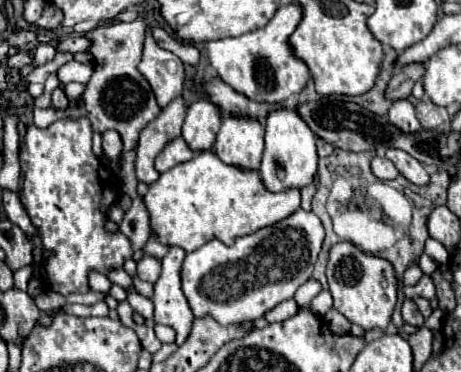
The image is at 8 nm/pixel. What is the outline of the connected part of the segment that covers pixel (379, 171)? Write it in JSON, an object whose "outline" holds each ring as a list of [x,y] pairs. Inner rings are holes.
{"outline":[[[374,157],[372,159],[372,173],[382,181],[390,181],[390,179],[396,179],[400,175],[398,169],[394,167],[394,163],[388,161],[386,157]]]}

